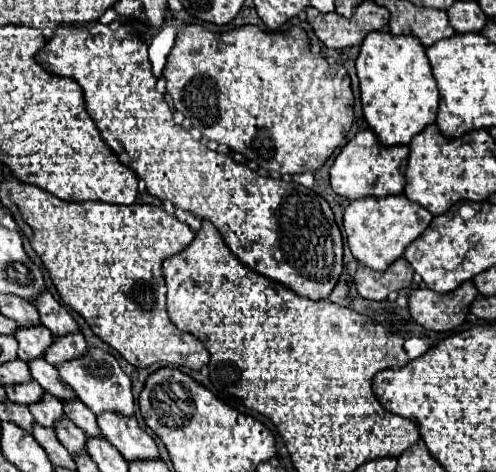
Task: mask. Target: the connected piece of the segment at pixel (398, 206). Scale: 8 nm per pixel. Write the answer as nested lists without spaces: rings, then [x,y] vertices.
[[[385,196],[385,198],[363,198],[355,200],[347,206],[343,216],[343,226],[347,234],[347,244],[353,256],[373,268],[373,270],[387,270],[395,260],[399,260],[409,246],[411,240],[421,236],[421,232],[431,224],[433,216],[423,206],[407,200],[401,196]]]

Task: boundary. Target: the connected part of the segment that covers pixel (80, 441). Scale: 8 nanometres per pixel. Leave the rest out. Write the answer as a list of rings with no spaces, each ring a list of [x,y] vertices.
[[[63,416],[63,422],[59,422],[59,426],[55,426],[55,436],[59,438],[59,442],[71,452],[71,454],[81,454],[85,452],[85,432],[81,428],[77,428],[67,416]]]

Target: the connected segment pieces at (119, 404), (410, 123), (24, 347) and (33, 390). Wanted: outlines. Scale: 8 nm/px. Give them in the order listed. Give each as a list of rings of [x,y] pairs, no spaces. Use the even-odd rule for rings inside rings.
[[[89,346],[83,352],[81,358],[75,358],[71,362],[59,364],[57,370],[59,370],[61,380],[65,384],[69,384],[73,388],[73,392],[77,394],[77,398],[83,404],[87,404],[95,414],[101,414],[101,412],[119,412],[123,416],[131,416],[133,414],[131,380],[121,370],[119,362],[115,360],[115,356],[109,350],[101,350],[101,348]]]
[[[389,32],[367,34],[361,44],[359,58],[357,58],[357,76],[359,76],[359,86],[361,86],[361,104],[363,104],[365,120],[383,144],[387,146],[405,144],[407,146],[415,134],[419,134],[425,126],[435,122],[439,92],[437,92],[435,78],[431,74],[429,60],[425,56],[425,48],[421,46],[417,38],[393,36]]]
[[[19,326],[15,332],[15,338],[19,342],[19,350],[17,356],[25,362],[33,360],[33,358],[43,358],[43,352],[51,346],[53,342],[53,334],[43,326]]]
[[[21,382],[21,384],[7,384],[3,386],[7,390],[7,398],[19,404],[31,404],[31,402],[39,402],[43,396],[43,388],[35,382]]]

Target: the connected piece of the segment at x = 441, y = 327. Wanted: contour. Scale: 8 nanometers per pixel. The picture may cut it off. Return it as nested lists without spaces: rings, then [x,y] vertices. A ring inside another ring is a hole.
[[[463,282],[461,288],[457,288],[449,294],[437,294],[437,292],[431,292],[429,288],[417,288],[409,296],[409,312],[411,312],[413,320],[417,324],[421,324],[423,328],[433,330],[433,332],[449,332],[465,322],[465,318],[469,314],[469,306],[477,296],[479,296],[479,292],[473,282]]]

